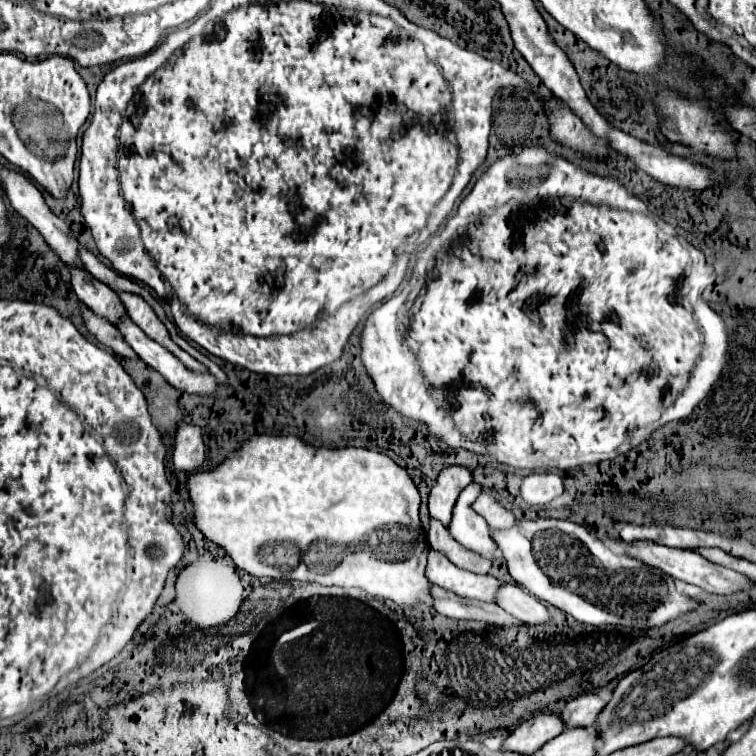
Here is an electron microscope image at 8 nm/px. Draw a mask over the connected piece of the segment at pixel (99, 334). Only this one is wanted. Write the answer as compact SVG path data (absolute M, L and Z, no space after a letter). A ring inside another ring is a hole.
M86 306L80 308L82 310L82 318L86 328L90 330L90 334L94 334L102 344L110 346L116 354L126 356L126 358L138 358L138 354L128 346L128 342L124 342L124 338L120 338L120 332L116 330L116 326L112 326L108 320L92 314L92 310L88 310Z

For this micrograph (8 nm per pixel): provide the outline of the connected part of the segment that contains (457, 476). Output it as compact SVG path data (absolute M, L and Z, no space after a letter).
M446 466L440 472L440 476L438 476L438 480L430 492L430 500L428 500L430 516L444 522L444 526L448 526L456 498L470 482L472 482L472 470L470 468Z

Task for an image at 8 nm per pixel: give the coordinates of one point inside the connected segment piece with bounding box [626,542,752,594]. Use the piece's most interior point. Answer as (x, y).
(684, 565)

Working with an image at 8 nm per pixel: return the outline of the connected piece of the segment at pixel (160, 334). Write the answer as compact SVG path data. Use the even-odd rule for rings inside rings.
M118 292L118 296L124 302L124 306L128 310L128 316L132 318L132 322L136 322L136 326L140 326L152 340L160 342L164 348L168 348L172 354L176 354L190 370L196 370L196 372L204 372L206 370L206 366L202 366L196 358L192 358L178 344L172 342L166 326L158 320L158 316L154 314L154 310L140 296L126 294L126 292Z

